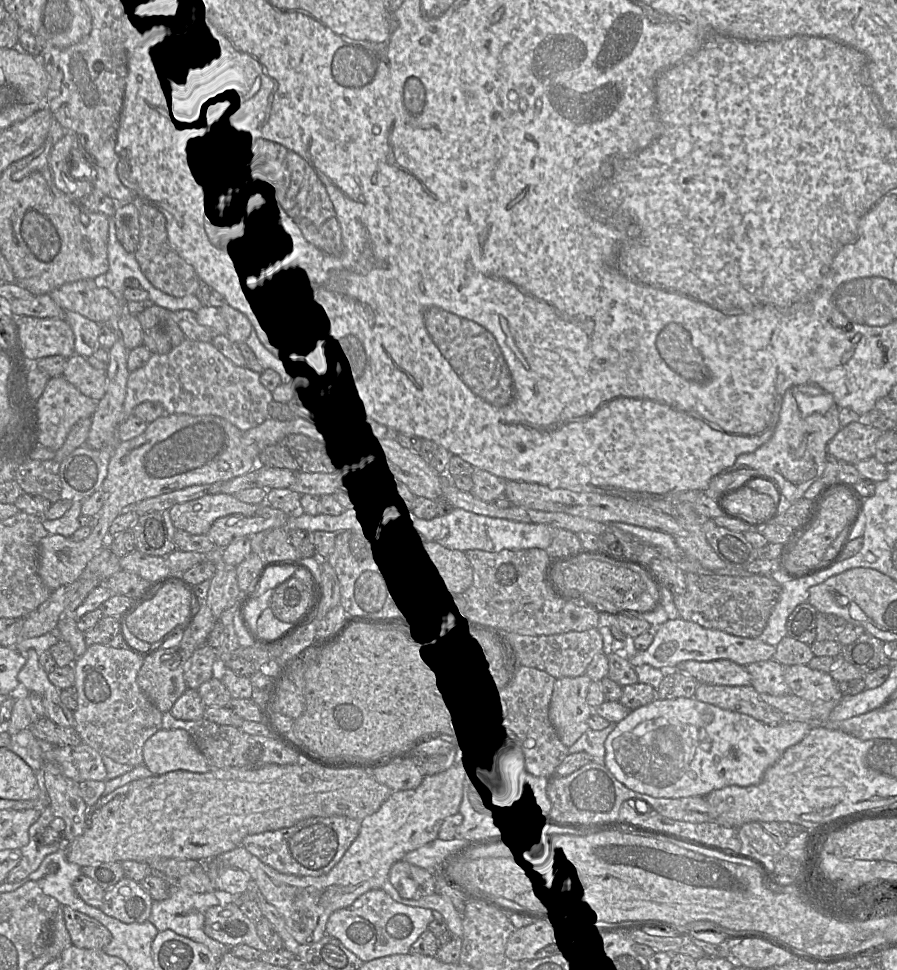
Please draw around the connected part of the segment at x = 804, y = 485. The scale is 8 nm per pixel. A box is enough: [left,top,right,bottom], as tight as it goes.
[704,384,841,503]

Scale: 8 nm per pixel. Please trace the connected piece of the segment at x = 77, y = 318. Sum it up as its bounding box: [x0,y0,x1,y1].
[65,311,101,358]

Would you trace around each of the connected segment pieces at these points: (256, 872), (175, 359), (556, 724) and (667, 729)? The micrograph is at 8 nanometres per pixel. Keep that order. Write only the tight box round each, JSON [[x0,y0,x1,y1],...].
[[211,756,468,948],[123,339,273,432],[548,676,592,748],[604,698,811,798]]

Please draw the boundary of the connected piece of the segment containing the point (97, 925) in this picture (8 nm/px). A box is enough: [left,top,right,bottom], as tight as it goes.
[62,906,111,950]

